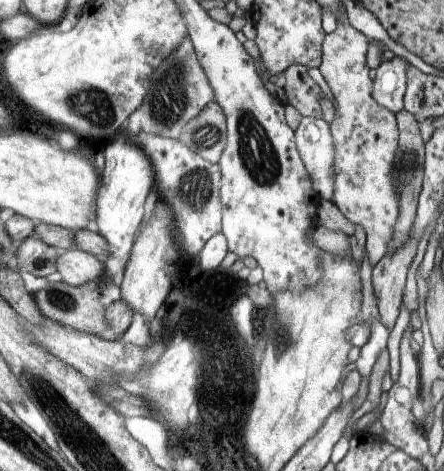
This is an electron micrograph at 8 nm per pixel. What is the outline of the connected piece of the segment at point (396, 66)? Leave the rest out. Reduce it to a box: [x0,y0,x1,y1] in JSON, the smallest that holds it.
[374,55,412,115]

